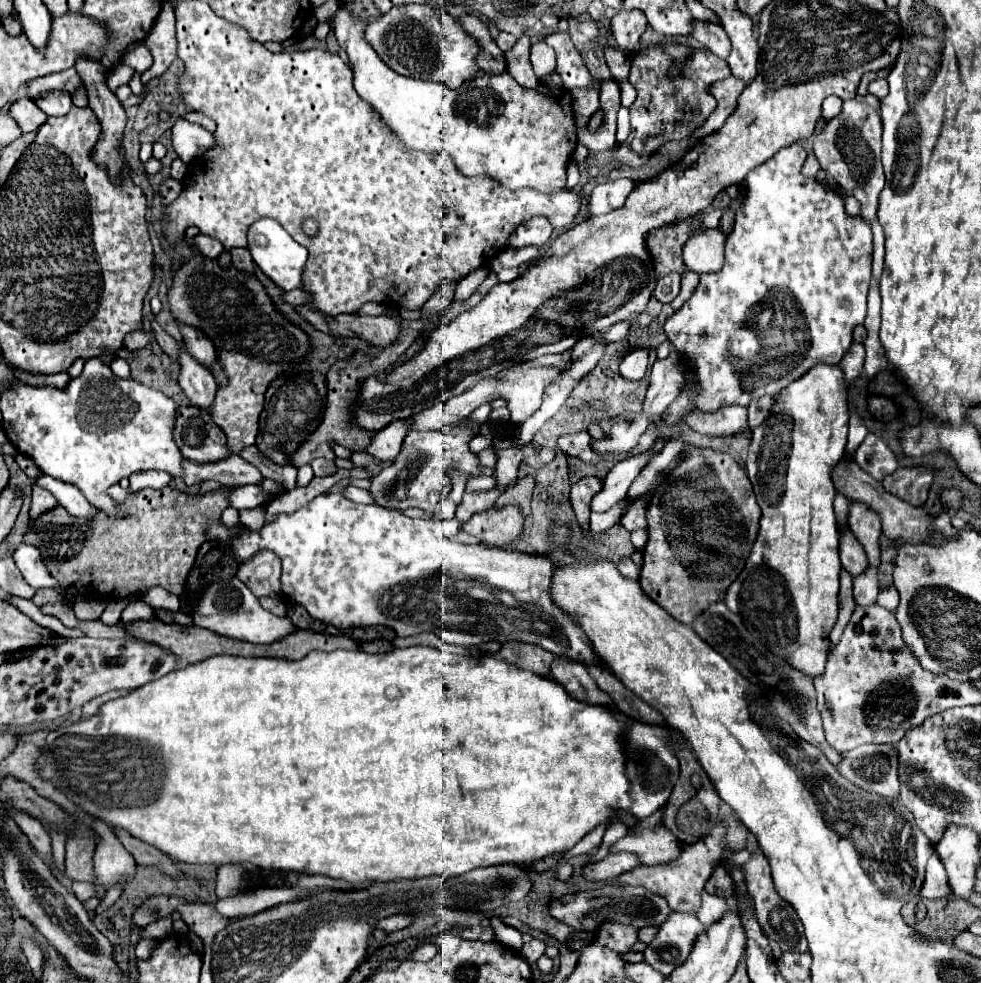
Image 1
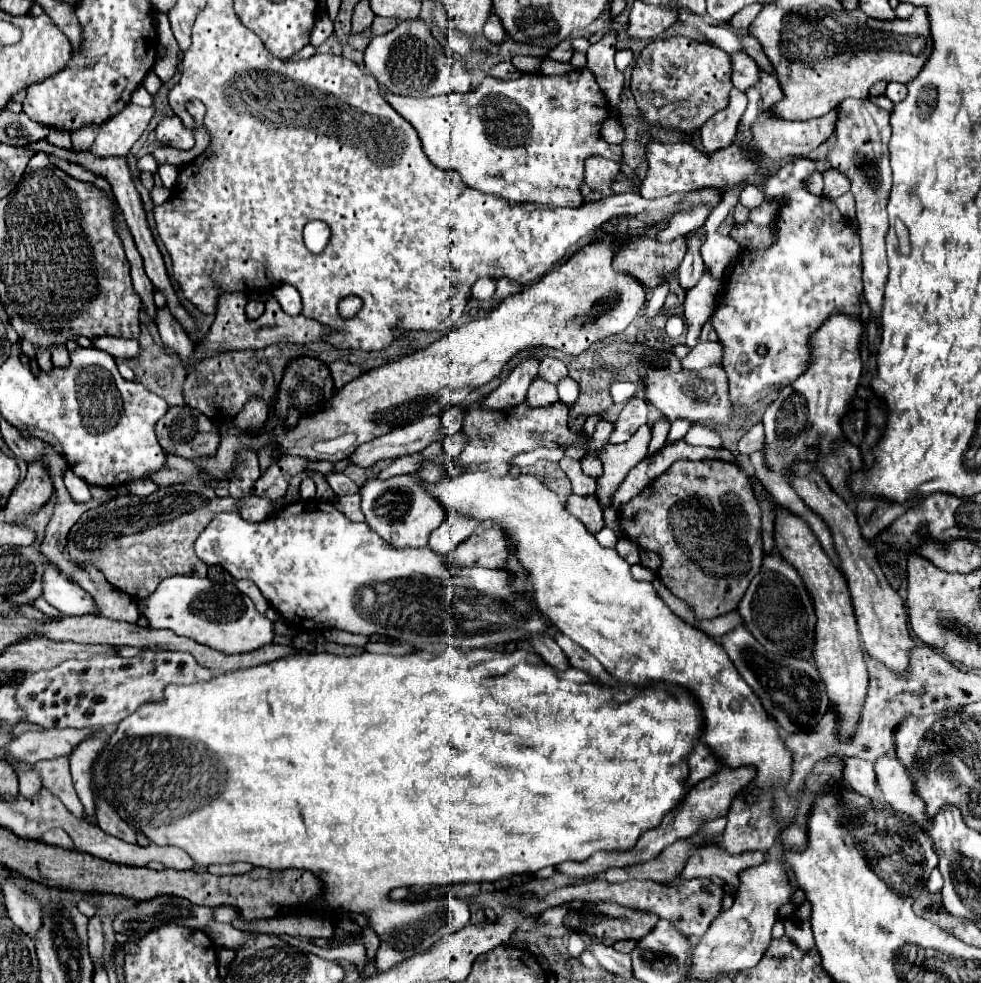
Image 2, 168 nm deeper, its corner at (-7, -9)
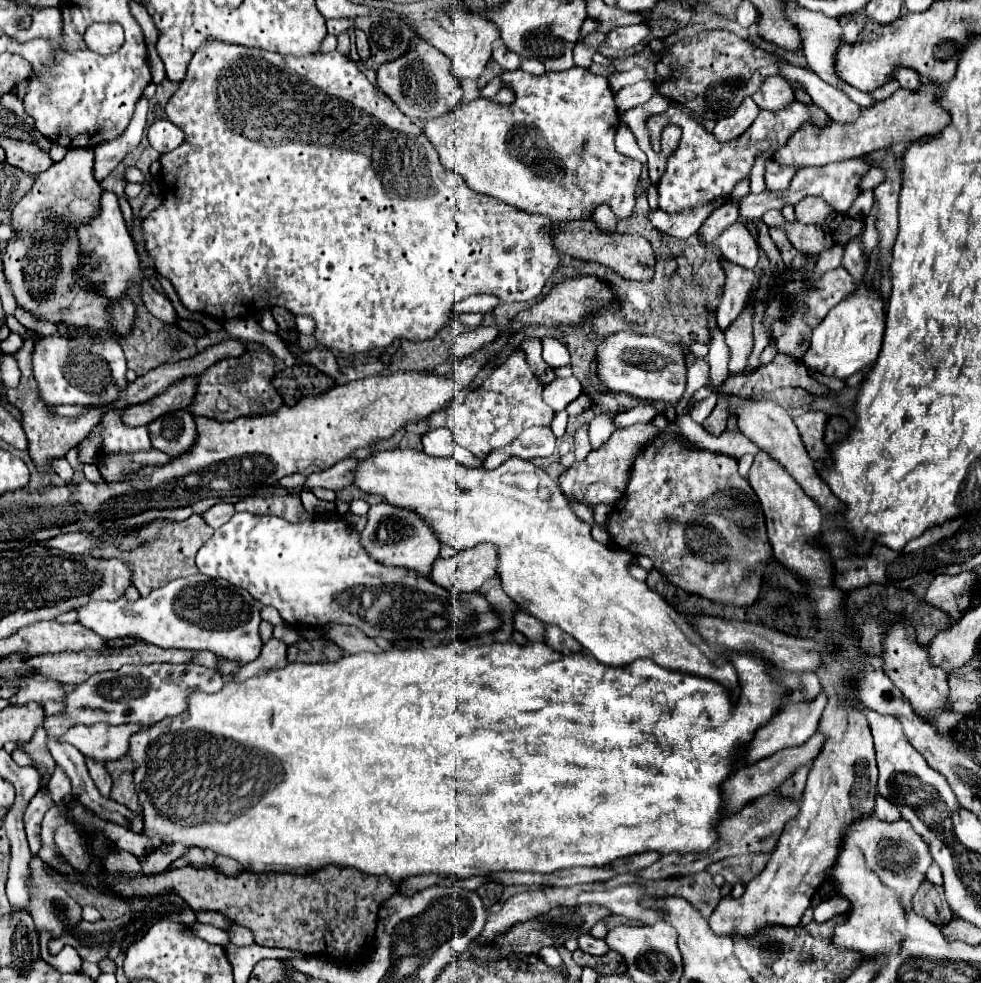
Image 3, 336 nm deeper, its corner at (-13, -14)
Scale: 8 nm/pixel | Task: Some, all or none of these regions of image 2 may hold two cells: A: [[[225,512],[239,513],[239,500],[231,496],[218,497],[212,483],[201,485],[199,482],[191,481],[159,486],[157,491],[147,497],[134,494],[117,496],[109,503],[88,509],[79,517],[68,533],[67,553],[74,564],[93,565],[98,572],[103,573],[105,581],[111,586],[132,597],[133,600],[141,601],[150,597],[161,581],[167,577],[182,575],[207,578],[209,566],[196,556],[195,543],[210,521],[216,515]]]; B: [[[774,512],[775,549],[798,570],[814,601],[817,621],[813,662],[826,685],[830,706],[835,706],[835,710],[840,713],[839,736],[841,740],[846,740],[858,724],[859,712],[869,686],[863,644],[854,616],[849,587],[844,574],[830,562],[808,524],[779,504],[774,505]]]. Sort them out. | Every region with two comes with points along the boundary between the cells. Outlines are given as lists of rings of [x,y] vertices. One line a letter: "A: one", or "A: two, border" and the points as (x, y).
A: one
B: one

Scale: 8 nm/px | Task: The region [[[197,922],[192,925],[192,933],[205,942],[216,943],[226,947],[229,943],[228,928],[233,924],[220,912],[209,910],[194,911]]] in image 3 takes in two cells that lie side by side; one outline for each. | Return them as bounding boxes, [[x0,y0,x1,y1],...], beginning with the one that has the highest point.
[[194,910,233,931],[191,921,229,947]]

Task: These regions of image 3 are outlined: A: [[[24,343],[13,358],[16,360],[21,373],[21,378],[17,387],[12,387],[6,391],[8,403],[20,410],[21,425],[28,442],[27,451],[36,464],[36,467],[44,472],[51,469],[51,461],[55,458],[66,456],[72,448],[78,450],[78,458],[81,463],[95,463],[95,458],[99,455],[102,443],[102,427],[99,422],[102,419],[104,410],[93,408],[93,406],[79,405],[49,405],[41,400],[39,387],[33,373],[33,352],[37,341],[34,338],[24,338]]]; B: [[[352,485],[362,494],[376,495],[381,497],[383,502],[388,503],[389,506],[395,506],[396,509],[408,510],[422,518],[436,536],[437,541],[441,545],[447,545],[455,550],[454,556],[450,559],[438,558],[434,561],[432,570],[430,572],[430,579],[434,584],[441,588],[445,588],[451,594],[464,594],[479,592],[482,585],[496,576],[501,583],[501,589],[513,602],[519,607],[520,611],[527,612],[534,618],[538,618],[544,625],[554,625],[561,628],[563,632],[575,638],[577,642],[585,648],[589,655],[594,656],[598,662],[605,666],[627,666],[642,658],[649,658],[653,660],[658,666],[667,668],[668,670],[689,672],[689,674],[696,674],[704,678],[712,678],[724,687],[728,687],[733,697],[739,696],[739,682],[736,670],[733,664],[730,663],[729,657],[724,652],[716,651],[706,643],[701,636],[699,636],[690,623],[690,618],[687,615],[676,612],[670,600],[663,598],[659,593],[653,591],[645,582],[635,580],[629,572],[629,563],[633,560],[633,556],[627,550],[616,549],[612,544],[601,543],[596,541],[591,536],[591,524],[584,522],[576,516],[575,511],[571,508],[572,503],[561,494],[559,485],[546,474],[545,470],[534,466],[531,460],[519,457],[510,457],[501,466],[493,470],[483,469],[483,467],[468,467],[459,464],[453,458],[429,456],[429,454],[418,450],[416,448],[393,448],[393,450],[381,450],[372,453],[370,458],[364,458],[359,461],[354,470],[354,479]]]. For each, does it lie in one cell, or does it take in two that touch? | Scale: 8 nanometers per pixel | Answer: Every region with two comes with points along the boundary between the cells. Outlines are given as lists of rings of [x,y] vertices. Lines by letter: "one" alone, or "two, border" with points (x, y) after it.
A: two, border (98, 426), (86, 436), (75, 447)
B: two, border (455, 553), (480, 542), (490, 542), (496, 548), (496, 575)

